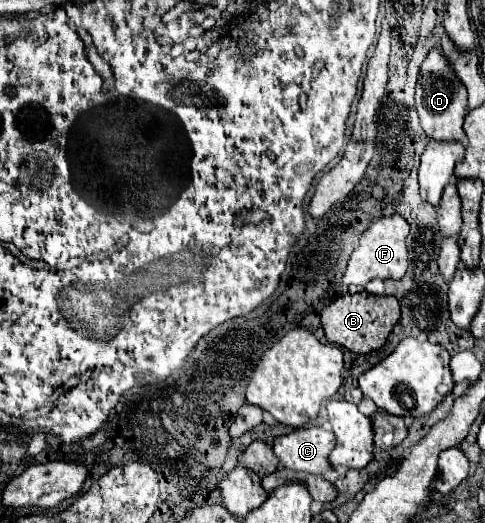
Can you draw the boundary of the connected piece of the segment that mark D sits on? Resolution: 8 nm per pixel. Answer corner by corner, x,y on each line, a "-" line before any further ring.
438,48
430,50
428,58
420,66
420,78
416,84
416,110
420,118
420,126
424,134
430,140
452,140
452,142
462,142
464,136
464,118
466,118
466,92
464,84
460,84
460,78
448,68
448,62
444,56
440,56

